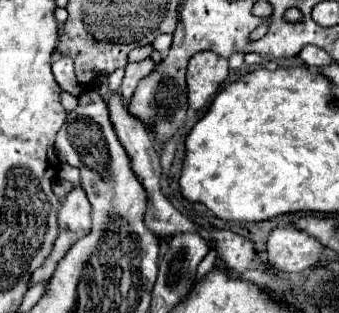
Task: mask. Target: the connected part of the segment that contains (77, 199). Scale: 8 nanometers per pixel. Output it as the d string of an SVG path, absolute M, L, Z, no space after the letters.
M61 164L58 168L57 177L72 182L74 188L64 198L64 202L60 206L60 212L58 212L60 234L56 238L54 250L44 260L44 264L30 276L28 286L34 286L38 282L48 280L54 274L56 264L70 250L70 246L90 232L90 202L86 198L86 192L80 186L80 172L78 172L78 168L68 166L68 164Z

